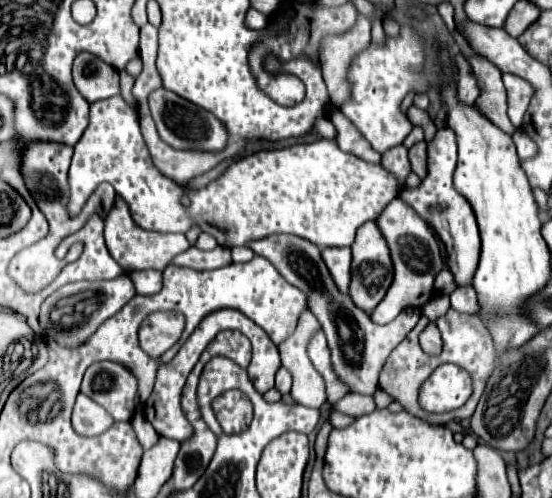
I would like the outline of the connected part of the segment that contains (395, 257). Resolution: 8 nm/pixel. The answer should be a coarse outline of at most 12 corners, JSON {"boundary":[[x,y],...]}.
{"boundary":[[400,198],[376,218],[394,278],[370,316],[388,324],[430,300],[444,268],[428,224]]}

